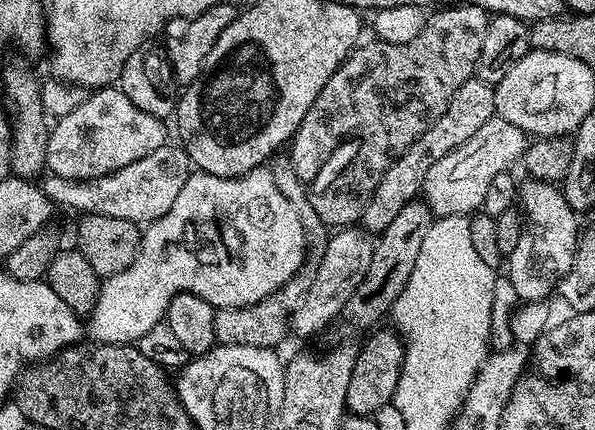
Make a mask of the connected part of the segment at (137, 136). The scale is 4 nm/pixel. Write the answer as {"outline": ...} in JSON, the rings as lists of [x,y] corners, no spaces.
{"outline":[[[114,85],[104,86],[88,93],[73,112],[58,119],[50,127],[49,144],[47,145],[47,170],[52,174],[86,182],[93,178],[100,178],[106,174],[117,172],[125,168],[125,164],[133,164],[133,160],[141,160],[141,156],[149,156],[149,152],[157,152],[157,148],[168,145],[168,123],[157,116],[149,116],[149,112],[141,112],[125,92]]]}

